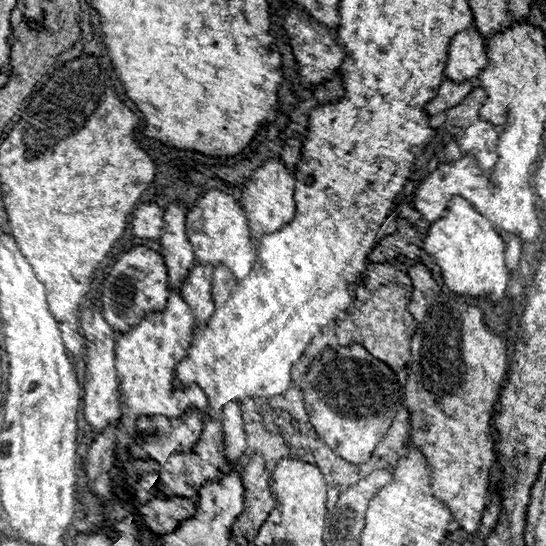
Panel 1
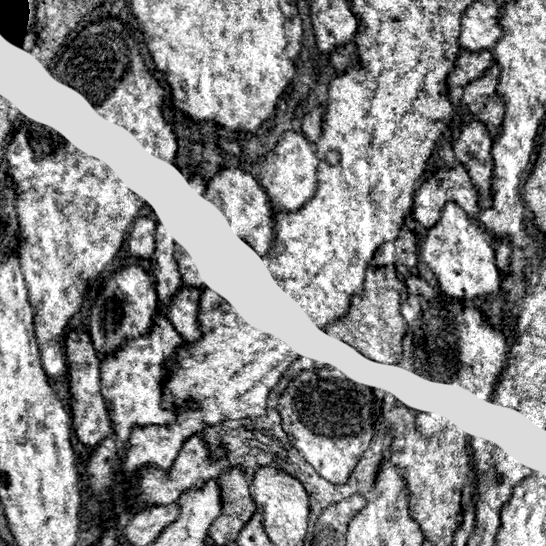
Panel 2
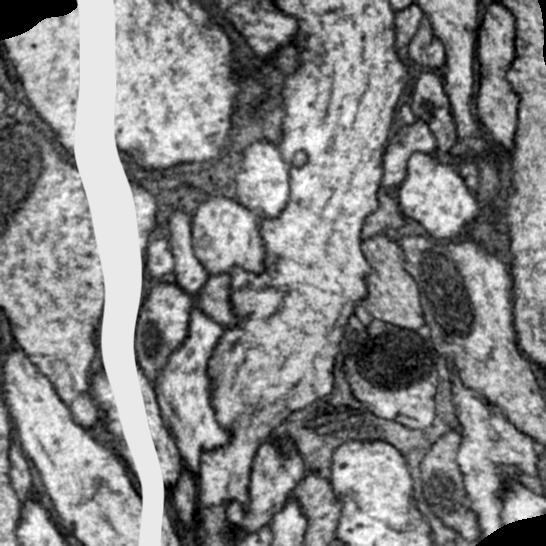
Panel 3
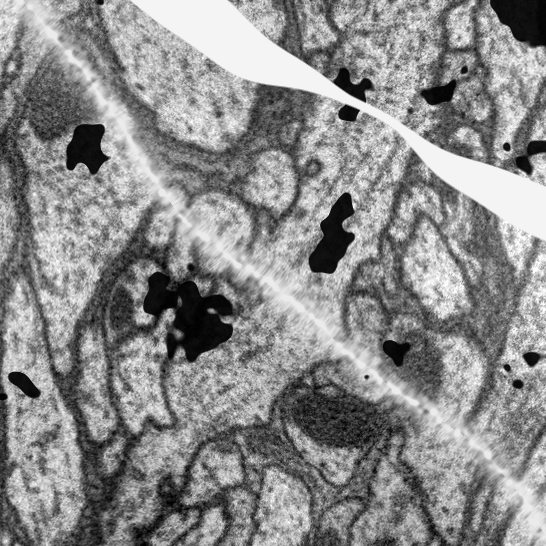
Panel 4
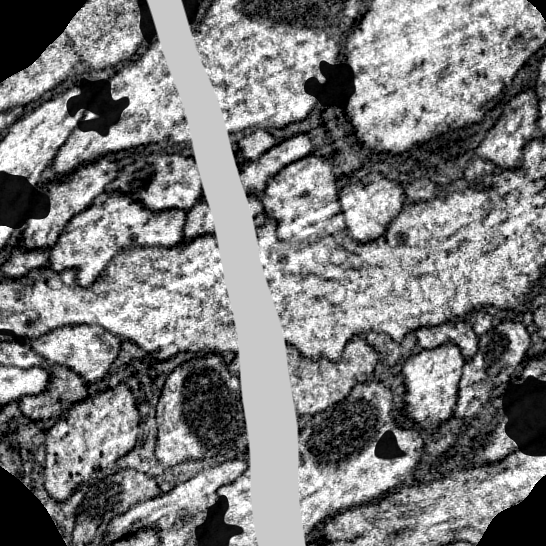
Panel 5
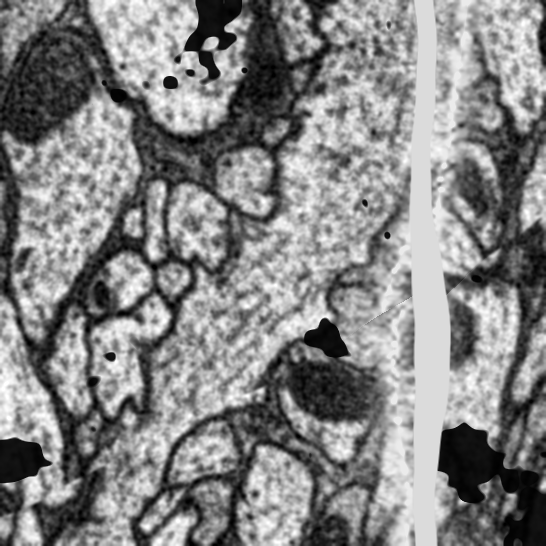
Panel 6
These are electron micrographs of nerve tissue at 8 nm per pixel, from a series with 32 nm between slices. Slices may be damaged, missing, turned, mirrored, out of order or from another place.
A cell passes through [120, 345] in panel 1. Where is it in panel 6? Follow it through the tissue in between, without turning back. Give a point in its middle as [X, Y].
[116, 375]

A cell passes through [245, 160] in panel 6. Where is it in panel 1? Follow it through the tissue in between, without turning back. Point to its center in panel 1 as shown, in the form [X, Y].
[269, 200]

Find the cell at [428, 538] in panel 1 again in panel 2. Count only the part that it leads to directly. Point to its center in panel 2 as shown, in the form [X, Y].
[383, 540]

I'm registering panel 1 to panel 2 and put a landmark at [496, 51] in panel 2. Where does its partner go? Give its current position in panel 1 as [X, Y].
[480, 78]

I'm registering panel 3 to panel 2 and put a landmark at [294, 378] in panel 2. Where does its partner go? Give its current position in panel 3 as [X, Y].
[351, 342]

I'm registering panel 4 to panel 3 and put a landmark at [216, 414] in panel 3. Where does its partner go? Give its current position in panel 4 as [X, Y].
[169, 402]

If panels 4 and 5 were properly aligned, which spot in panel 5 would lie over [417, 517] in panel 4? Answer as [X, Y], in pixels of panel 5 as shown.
[184, 541]

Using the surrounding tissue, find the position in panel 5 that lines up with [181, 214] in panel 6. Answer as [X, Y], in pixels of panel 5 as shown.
[303, 178]

